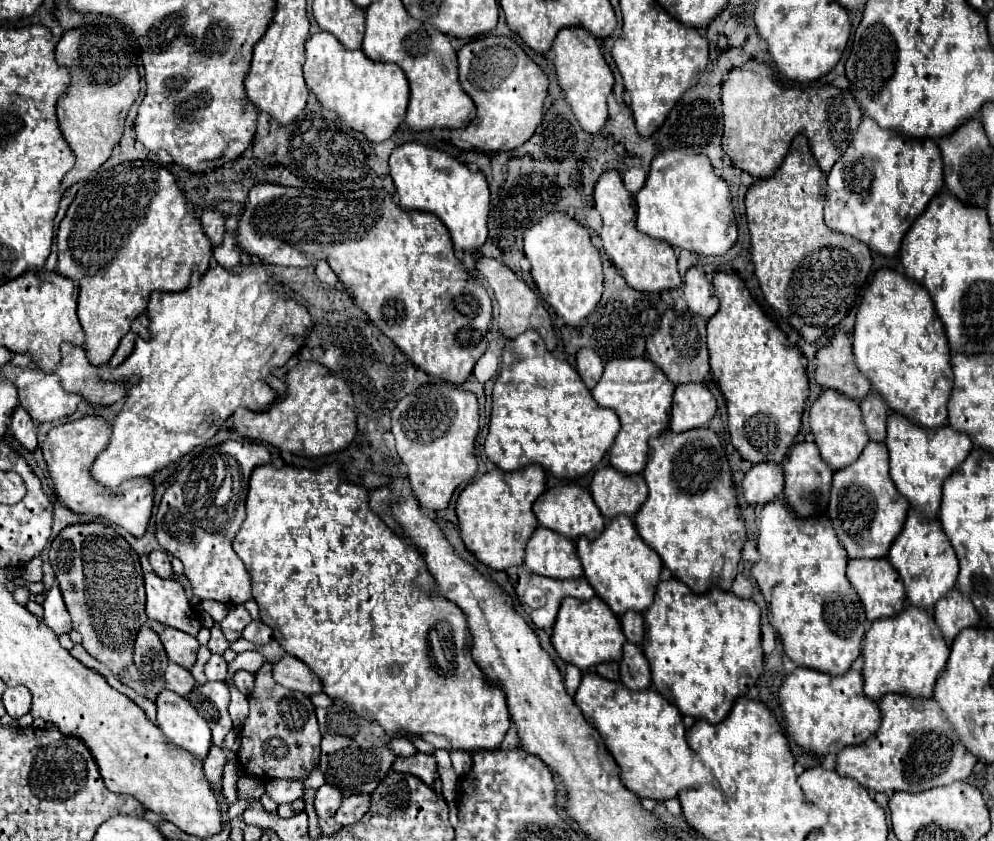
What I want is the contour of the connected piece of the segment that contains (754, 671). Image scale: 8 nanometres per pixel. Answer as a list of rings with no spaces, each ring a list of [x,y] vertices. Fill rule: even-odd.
[[[679,579],[661,581],[657,585],[653,605],[643,613],[645,617],[645,639],[643,651],[649,659],[653,673],[653,689],[667,701],[679,707],[683,715],[695,719],[707,719],[709,723],[723,721],[735,699],[745,695],[759,675],[763,673],[763,649],[761,649],[761,611],[751,599],[741,599],[733,591],[711,587],[707,593],[693,593]]]

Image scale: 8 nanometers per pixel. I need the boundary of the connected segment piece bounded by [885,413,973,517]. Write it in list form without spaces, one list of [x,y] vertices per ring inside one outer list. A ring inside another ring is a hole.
[[[891,413],[887,419],[885,445],[891,459],[889,473],[899,493],[911,503],[913,509],[925,513],[927,517],[935,517],[939,513],[943,481],[965,461],[973,449],[967,433],[955,433],[955,429],[949,425],[939,429],[919,429],[919,425],[911,425],[911,421],[907,421],[907,417],[899,417],[899,413]]]

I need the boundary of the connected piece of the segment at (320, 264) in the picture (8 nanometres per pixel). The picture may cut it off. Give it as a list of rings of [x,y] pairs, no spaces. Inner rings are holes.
[[[317,261],[317,277],[319,277],[319,281],[321,283],[325,283],[325,285],[331,285],[331,287],[341,287],[339,285],[339,279],[337,279],[337,275],[333,273],[333,269],[327,265],[327,261]]]

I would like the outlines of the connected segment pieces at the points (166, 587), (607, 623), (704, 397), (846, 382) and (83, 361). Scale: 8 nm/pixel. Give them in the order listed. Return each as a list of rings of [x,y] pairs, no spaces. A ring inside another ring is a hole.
[[[145,573],[147,617],[161,621],[173,629],[197,637],[201,621],[191,609],[183,587],[173,579],[161,579],[155,573]]]
[[[565,597],[559,607],[551,643],[563,661],[577,665],[581,671],[587,671],[597,663],[619,661],[625,637],[619,625],[619,617],[603,599],[593,597],[591,601],[579,601],[575,597]]]
[[[677,385],[673,395],[671,431],[681,433],[695,427],[705,427],[717,411],[713,393],[701,385]]]
[[[837,331],[829,345],[819,347],[815,379],[823,389],[841,391],[855,401],[871,391],[871,383],[855,365],[851,337],[845,331]]]
[[[61,345],[61,365],[57,367],[57,375],[61,377],[63,389],[71,393],[81,393],[85,401],[101,403],[101,405],[113,405],[115,401],[123,399],[127,395],[127,387],[119,383],[109,383],[99,379],[99,369],[89,363],[85,345]]]

